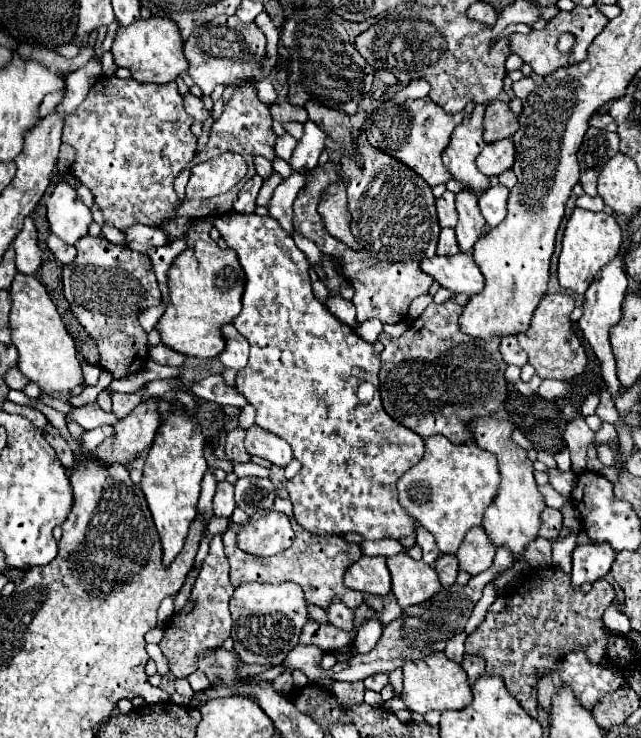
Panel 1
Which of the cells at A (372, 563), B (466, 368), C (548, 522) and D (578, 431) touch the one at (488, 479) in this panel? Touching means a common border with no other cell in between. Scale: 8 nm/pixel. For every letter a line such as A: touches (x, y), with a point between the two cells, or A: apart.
A: apart
B: touches (448, 439)
C: apart
D: apart

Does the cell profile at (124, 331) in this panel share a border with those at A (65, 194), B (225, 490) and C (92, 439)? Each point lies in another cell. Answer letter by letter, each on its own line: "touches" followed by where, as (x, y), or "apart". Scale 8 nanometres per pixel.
A: touches (80, 238)
B: apart
C: apart

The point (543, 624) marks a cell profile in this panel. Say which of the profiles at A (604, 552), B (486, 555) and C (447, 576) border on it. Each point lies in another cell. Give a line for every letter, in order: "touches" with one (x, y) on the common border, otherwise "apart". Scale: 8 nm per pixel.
A: touches (572, 584)
B: apart
C: apart

